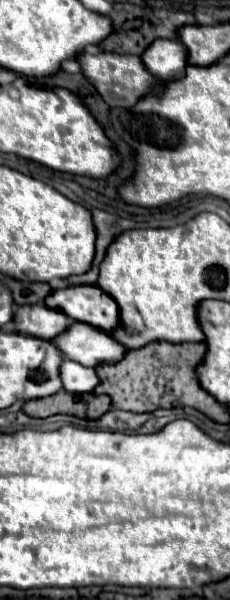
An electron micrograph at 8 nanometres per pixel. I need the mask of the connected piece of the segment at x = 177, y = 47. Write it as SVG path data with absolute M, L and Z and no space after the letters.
M157 40L145 54L141 54L141 60L149 74L155 78L169 82L183 78L185 66L187 66L187 54L185 46L179 40Z

